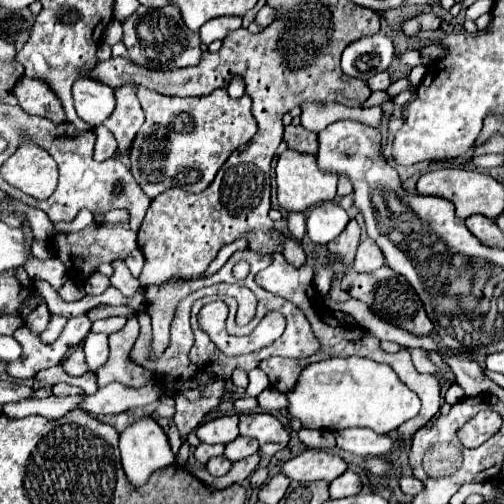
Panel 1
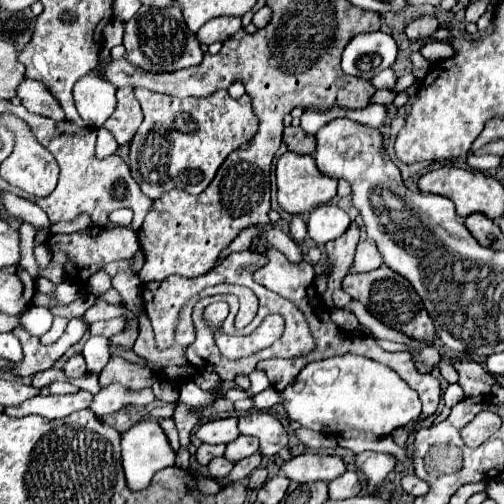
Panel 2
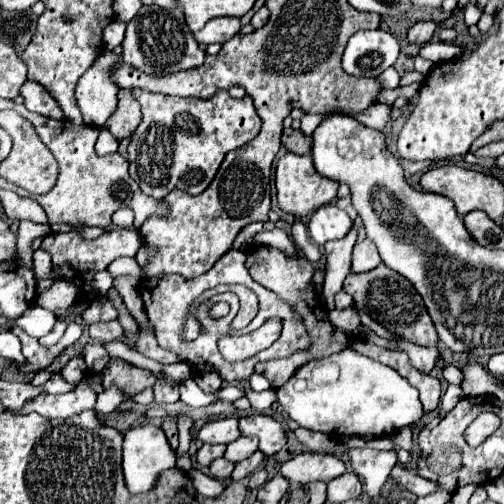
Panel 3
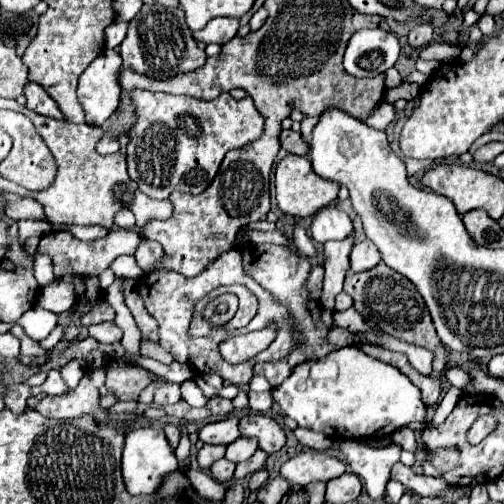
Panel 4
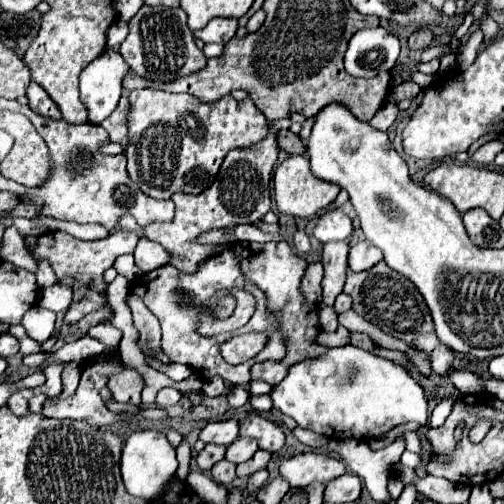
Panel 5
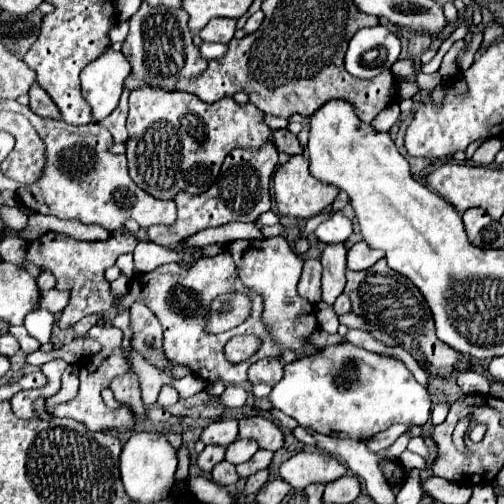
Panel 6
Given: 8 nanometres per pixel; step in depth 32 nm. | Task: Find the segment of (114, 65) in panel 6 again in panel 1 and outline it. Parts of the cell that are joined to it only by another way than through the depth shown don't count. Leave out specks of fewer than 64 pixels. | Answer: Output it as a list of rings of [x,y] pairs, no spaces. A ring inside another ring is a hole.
[[[82,76],[74,82],[74,108],[78,116],[90,124],[92,128],[100,126],[114,110],[114,88],[108,84],[100,84],[90,76]]]

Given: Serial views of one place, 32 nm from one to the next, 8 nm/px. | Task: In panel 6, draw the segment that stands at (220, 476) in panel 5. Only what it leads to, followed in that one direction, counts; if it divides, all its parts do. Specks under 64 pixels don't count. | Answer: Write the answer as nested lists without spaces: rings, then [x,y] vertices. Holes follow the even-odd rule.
[[[222,460],[220,464],[214,466],[214,470],[212,470],[212,480],[214,480],[216,484],[228,488],[228,486],[234,486],[234,484],[240,480],[240,476],[236,474],[236,466],[234,466],[234,464]]]

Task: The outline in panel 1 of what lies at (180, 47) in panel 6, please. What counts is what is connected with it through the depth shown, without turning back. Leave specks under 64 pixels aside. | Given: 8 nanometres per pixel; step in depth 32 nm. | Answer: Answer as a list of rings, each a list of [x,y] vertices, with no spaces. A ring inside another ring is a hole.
[[[140,6],[128,20],[122,22],[122,28],[124,28],[122,42],[128,50],[128,58],[134,64],[140,64],[144,68],[154,68],[154,70],[176,70],[200,62],[202,56],[200,38],[196,32],[188,30],[176,6],[164,6],[164,8]]]

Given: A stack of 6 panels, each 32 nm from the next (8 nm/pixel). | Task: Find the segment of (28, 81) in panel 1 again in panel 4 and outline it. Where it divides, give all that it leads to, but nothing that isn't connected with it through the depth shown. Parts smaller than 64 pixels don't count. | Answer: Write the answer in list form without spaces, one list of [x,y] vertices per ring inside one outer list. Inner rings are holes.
[[[28,82],[24,88],[24,96],[26,96],[26,106],[42,116],[50,116],[50,118],[62,118],[62,112],[58,108],[58,104],[48,96],[48,92],[36,84],[36,82]]]

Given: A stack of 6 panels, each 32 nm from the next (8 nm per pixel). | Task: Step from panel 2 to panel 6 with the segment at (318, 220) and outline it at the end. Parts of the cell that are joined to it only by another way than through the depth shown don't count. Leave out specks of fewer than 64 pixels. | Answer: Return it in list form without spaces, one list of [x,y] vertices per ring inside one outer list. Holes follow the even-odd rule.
[[[336,212],[336,214],[332,214],[328,220],[324,220],[324,222],[314,230],[314,234],[316,234],[316,238],[318,238],[320,242],[324,242],[324,244],[346,242],[348,236],[352,234],[352,222],[350,222],[344,214]]]

